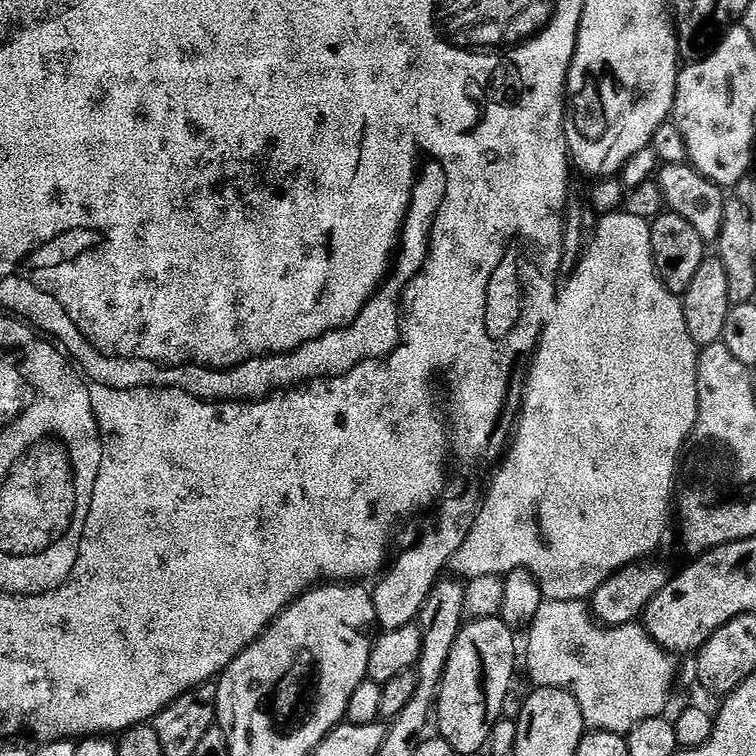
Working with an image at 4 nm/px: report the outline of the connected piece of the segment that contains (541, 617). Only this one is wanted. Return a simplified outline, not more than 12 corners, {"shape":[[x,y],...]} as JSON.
{"shape":[[545,599],[526,632],[536,688],[589,729],[663,717],[671,655],[639,623]]}

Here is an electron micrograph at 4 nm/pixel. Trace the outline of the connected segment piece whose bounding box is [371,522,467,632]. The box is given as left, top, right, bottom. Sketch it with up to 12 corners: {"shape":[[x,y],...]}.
{"shape":[[435,523],[377,588],[377,625],[402,630],[421,615],[440,571],[466,539]]}

